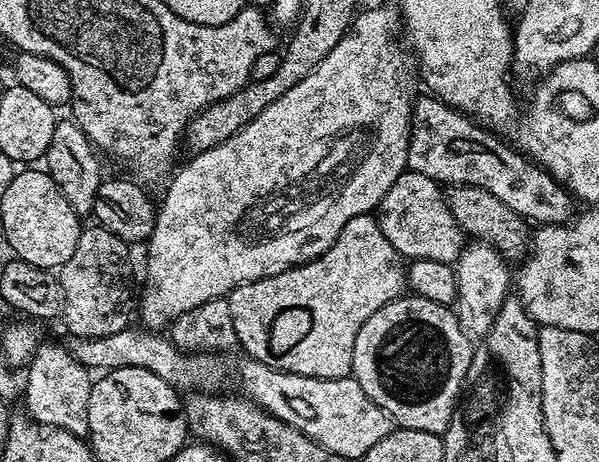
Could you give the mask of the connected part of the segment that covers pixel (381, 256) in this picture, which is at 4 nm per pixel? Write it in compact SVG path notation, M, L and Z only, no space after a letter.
M370 214L351 218L351 222L347 222L347 226L343 226L343 230L339 230L339 238L335 238L332 246L326 248L324 252L298 263L296 266L290 266L284 272L274 276L265 276L262 280L254 280L251 284L240 284L233 292L229 293L227 299L231 306L231 318L235 322L237 343L242 349L245 347L244 355L246 357L263 362L280 372L303 374L304 376L323 378L324 380L343 380L353 371L355 338L359 338L359 330L363 330L363 322L367 322L367 318L371 318L371 314L375 314L375 310L383 310L383 306L387 306L393 300L398 300L406 291L406 288L407 268L403 263L403 257L397 253L395 246L391 246L391 242L387 242L383 230L377 225L376 215Z

